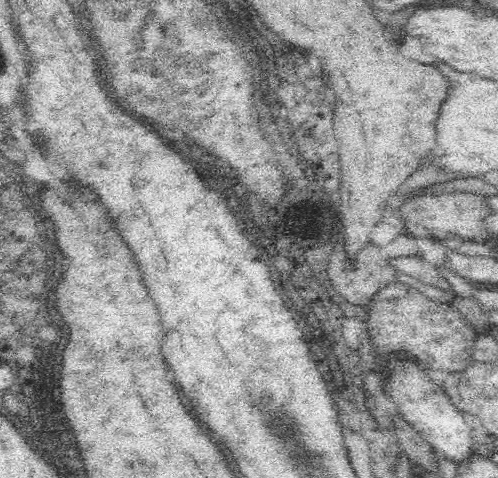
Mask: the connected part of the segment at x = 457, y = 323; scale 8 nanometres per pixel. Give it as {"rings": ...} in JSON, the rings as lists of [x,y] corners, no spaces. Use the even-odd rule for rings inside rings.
{"rings":[[[390,282],[390,284],[382,287],[376,294],[372,295],[372,298],[369,300],[369,303],[367,304],[367,318],[365,320],[366,326],[368,328],[368,336],[370,336],[371,344],[373,351],[370,354],[369,358],[376,359],[380,364],[382,362],[385,362],[385,369],[387,369],[387,375],[383,376],[385,381],[390,381],[390,377],[388,376],[391,370],[393,369],[393,364],[395,364],[395,359],[393,359],[393,363],[390,359],[391,356],[406,356],[406,358],[409,358],[410,361],[415,361],[423,365],[424,367],[435,367],[435,368],[442,368],[448,373],[454,373],[455,371],[464,371],[472,362],[474,362],[472,357],[472,350],[474,348],[474,344],[479,337],[480,334],[478,334],[478,331],[468,323],[468,319],[466,319],[466,316],[462,315],[460,313],[460,309],[454,305],[454,303],[442,303],[438,300],[435,300],[434,298],[431,298],[429,293],[423,293],[422,289],[418,290],[414,287],[411,287],[410,285],[406,285],[403,283],[398,282]]]}

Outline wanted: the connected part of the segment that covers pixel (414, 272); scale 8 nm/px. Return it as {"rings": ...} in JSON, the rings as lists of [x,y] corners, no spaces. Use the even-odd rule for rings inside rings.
{"rings":[[[398,256],[398,258],[392,258],[389,265],[395,272],[408,274],[431,288],[441,288],[448,292],[451,290],[450,284],[438,274],[436,267],[430,265],[423,257]]]}

